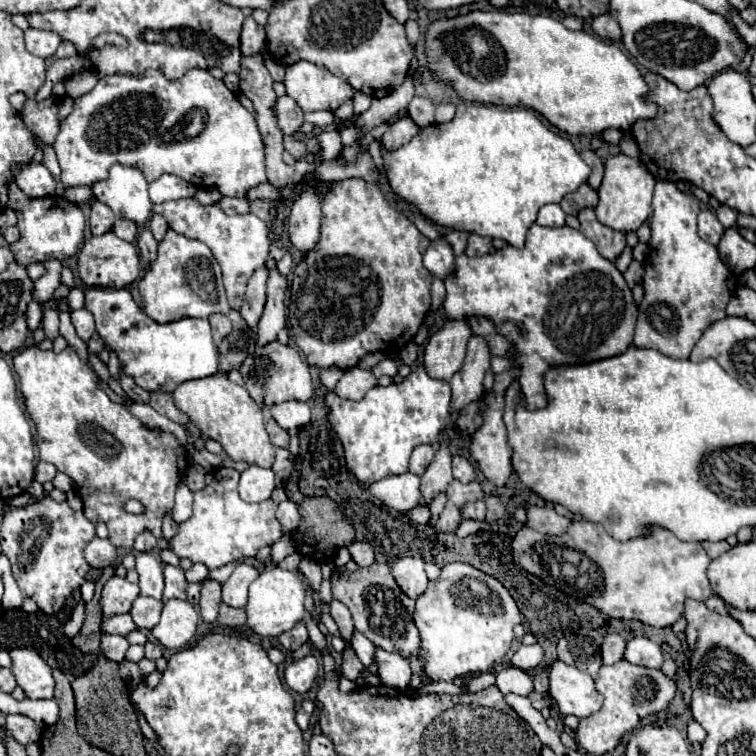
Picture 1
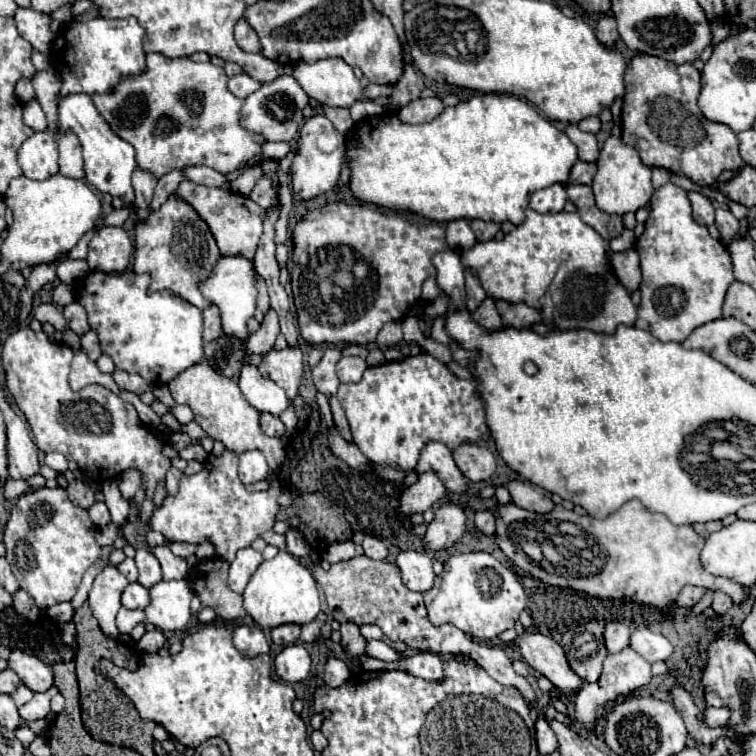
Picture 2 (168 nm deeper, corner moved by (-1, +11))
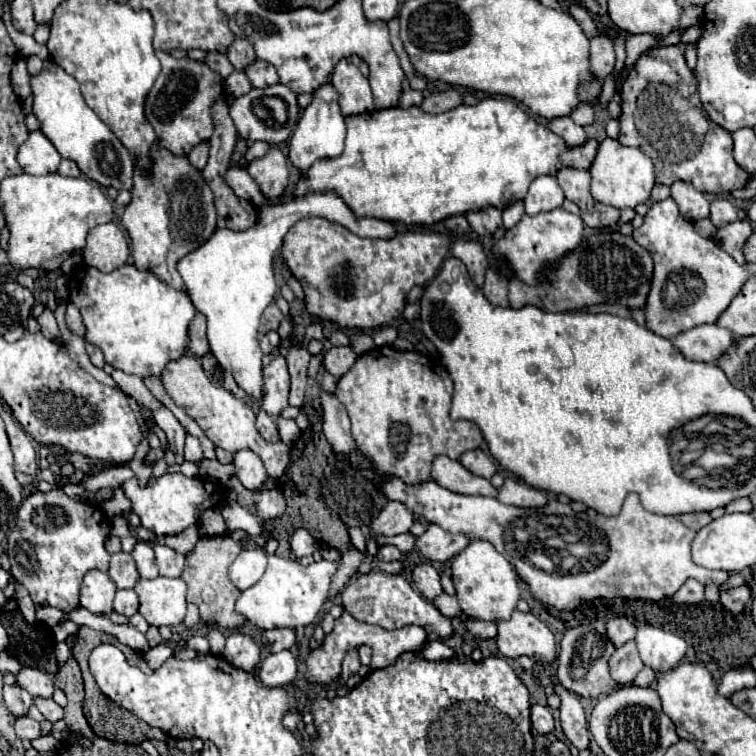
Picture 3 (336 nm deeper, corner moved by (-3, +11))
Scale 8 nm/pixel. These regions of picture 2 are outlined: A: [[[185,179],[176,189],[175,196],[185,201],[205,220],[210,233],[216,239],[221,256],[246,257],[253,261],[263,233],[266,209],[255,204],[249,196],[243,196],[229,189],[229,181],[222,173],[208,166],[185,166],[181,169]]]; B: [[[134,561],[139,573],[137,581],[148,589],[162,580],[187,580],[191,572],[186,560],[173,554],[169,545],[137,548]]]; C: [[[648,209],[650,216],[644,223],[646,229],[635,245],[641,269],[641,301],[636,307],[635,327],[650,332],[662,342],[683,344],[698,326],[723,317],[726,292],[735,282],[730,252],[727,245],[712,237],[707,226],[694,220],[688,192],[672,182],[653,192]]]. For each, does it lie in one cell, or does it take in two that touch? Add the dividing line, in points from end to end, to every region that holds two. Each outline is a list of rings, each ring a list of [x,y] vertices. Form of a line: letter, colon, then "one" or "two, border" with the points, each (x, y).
A: two, border (185, 179), (203, 185), (226, 187), (228, 189)
B: two, border (151, 549), (151, 553), (159, 564), (163, 579)
C: one

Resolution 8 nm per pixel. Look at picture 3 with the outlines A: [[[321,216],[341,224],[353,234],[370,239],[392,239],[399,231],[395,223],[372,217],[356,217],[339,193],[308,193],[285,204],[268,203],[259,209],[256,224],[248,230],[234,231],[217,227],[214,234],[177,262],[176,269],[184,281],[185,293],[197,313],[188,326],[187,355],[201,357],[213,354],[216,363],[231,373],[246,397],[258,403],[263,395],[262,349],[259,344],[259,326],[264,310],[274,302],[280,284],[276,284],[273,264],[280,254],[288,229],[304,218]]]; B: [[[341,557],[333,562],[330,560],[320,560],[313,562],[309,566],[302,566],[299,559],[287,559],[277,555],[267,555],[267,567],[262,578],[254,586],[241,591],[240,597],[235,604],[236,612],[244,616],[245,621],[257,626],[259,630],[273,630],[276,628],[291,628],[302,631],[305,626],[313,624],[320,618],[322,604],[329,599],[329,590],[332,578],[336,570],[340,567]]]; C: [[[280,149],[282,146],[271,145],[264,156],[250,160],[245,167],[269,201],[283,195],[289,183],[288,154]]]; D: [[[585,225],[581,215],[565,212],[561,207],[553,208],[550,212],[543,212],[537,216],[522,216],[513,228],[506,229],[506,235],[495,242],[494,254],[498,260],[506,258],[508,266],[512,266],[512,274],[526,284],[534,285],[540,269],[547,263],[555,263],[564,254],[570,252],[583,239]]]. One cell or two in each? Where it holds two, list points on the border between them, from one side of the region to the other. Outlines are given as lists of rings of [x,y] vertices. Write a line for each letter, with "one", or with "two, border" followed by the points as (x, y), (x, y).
A: two, border (197, 313), (199, 312), (205, 317), (206, 338), (210, 352)
B: one
C: one
D: one

